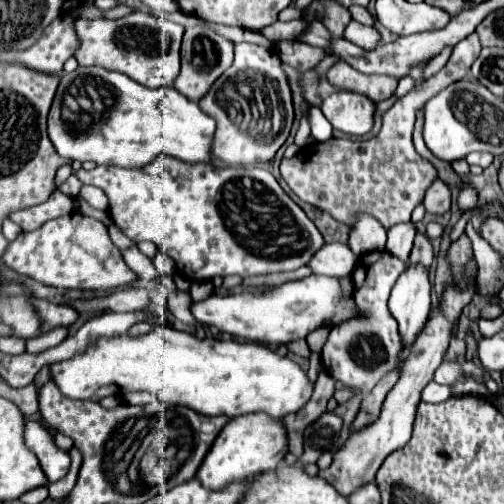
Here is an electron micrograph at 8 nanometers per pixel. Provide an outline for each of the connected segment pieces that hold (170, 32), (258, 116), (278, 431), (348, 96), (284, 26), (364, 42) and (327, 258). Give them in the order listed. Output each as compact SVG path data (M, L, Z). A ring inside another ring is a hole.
M136 11L116 21L78 19L76 33L80 37L80 49L74 57L80 65L102 65L106 69L120 71L148 87L170 87L178 77L180 41L184 35L184 27L174 21Z
M234 43L234 63L212 85L200 101L200 109L216 121L212 139L212 155L226 165L252 165L270 161L286 141L294 111L286 75L280 67L276 51L252 43ZM256 97L264 97L264 105L256 105Z
M264 413L234 417L216 437L216 443L212 445L212 451L208 451L208 459L204 459L200 471L196 473L196 479L204 487L218 491L228 483L242 481L260 471L276 469L278 463L286 457L286 453L288 453L288 437L282 419L272 419L270 415Z
M334 91L320 109L334 129L350 135L366 135L374 125L374 101L354 91Z
M292 19L292 21L286 21L286 23L284 21L276 21L270 27L260 29L260 33L266 39L270 39L272 43L276 43L276 41L282 41L282 39L292 39L294 35L298 37L304 27L308 27L308 23L302 21L302 19Z
M350 21L344 29L344 39L352 41L354 45L362 47L362 49L376 49L380 45L380 33L376 27L366 27L362 23L356 23L356 21Z
M330 243L324 245L308 263L314 273L330 275L330 277L350 277L352 267L356 267L356 255L350 251L348 245Z

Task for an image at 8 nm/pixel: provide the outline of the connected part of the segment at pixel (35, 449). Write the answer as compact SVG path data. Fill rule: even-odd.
M24 417L24 443L38 457L40 467L42 471L46 471L46 477L50 483L62 479L68 473L70 455L56 447L46 427L42 427L38 421L32 421L28 417Z

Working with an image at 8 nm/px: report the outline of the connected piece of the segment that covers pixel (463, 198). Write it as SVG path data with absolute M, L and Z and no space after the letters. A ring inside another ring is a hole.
M469 187L468 189L465 189L461 191L459 194L457 203L460 209L465 210L465 209L472 209L476 202L478 200L478 194L474 189Z

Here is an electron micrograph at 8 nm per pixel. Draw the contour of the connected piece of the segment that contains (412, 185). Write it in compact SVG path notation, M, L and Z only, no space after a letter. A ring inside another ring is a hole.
M476 33L462 39L448 63L434 77L426 79L422 85L414 87L406 97L396 101L392 109L384 113L380 133L370 141L350 141L350 139L330 139L324 143L310 143L298 151L292 159L282 159L280 173L288 187L306 203L330 213L334 219L352 225L356 213L372 213L386 229L410 221L410 213L424 199L426 189L438 177L436 167L420 157L412 145L412 131L416 111L436 95L440 89L468 77L468 71L482 45Z

